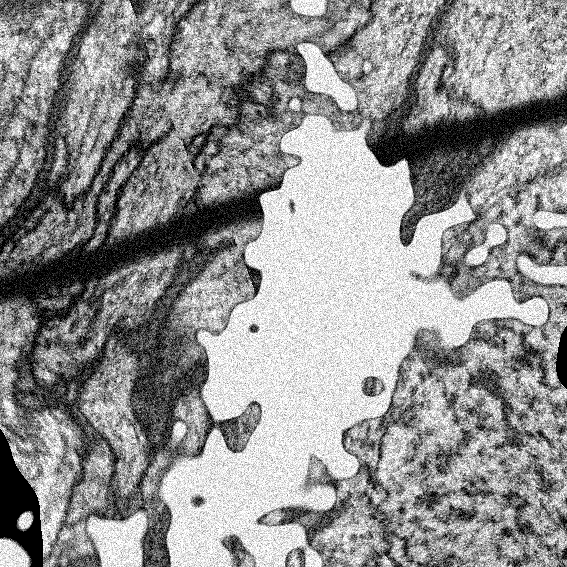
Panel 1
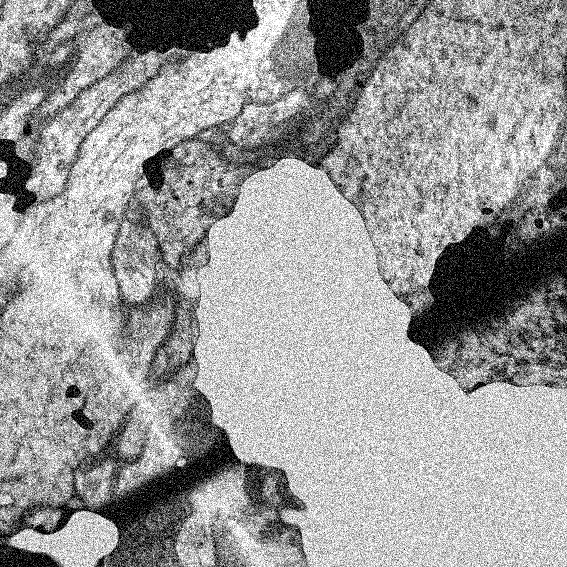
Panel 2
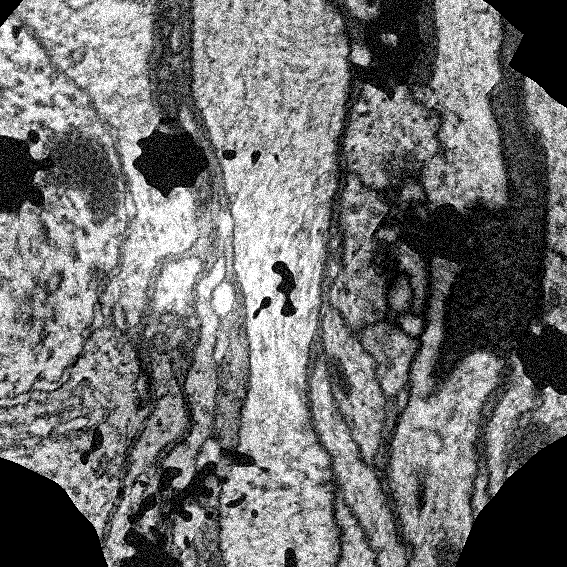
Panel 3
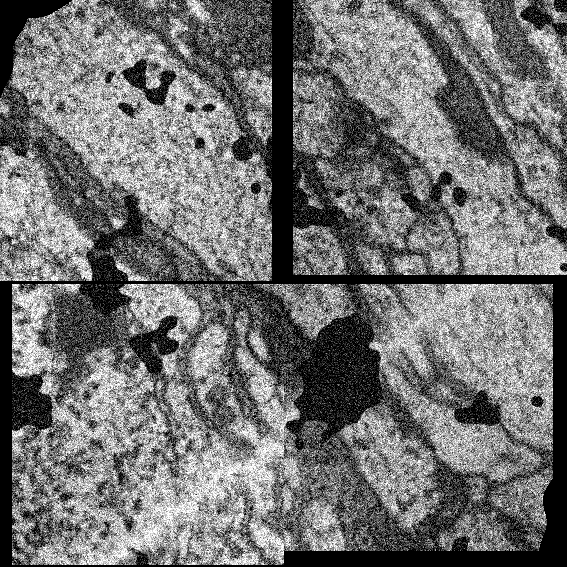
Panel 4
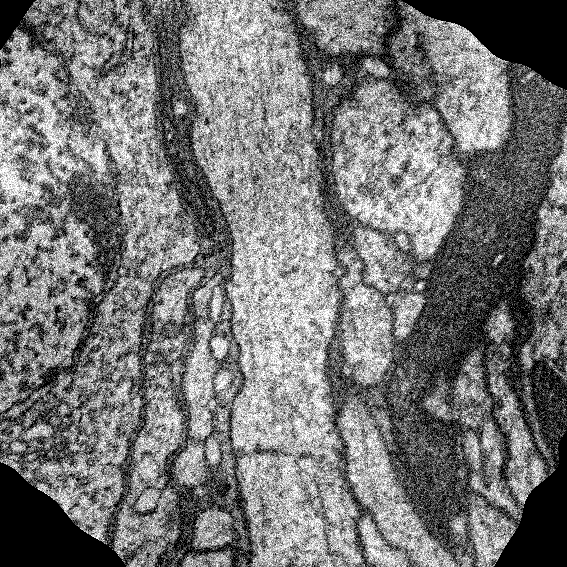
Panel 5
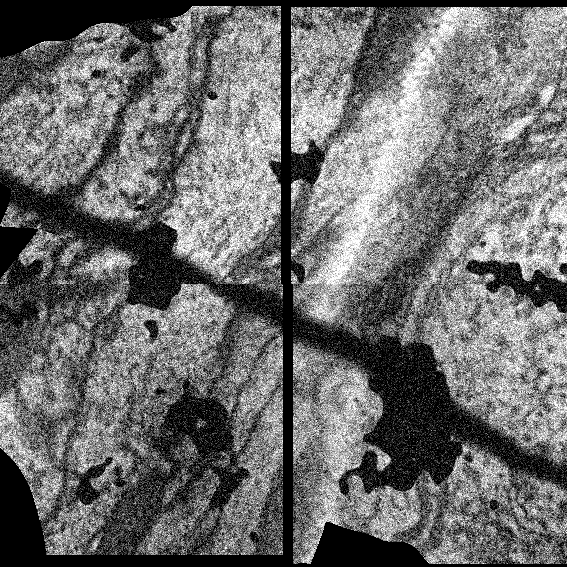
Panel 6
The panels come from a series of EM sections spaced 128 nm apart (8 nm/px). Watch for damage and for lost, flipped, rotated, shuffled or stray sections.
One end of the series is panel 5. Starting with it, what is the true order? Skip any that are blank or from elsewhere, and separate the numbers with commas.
5, 3, 4, 2, 1, 6

